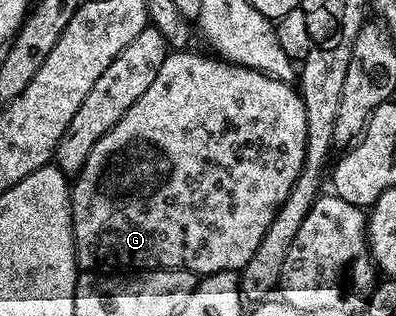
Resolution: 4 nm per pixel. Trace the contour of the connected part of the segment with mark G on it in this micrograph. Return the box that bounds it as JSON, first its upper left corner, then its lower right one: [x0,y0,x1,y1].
[70,51,306,278]

